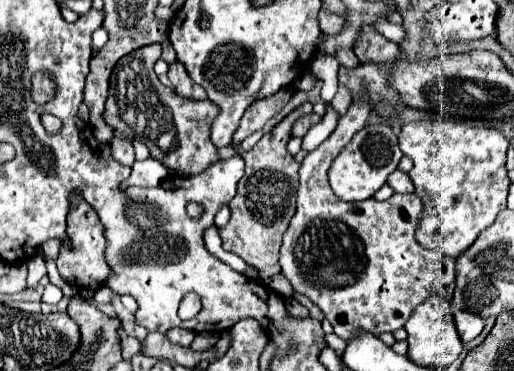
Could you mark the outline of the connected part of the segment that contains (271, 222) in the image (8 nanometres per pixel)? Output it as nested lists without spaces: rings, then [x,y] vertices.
[[[303,103],[293,113],[289,113],[273,131],[265,133],[263,139],[251,151],[243,151],[241,157],[245,159],[245,175],[239,181],[237,195],[228,204],[231,211],[229,222],[225,227],[218,229],[222,247],[259,269],[261,283],[269,283],[267,279],[281,271],[277,261],[281,235],[285,233],[291,217],[295,215],[297,171],[301,167],[301,163],[295,161],[295,157],[285,149],[285,145],[291,139],[293,123],[311,111],[313,105]]]

